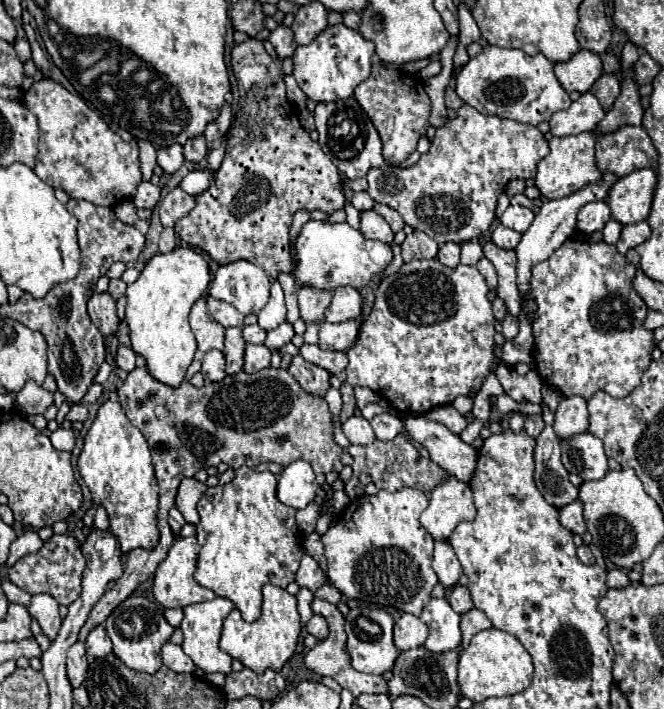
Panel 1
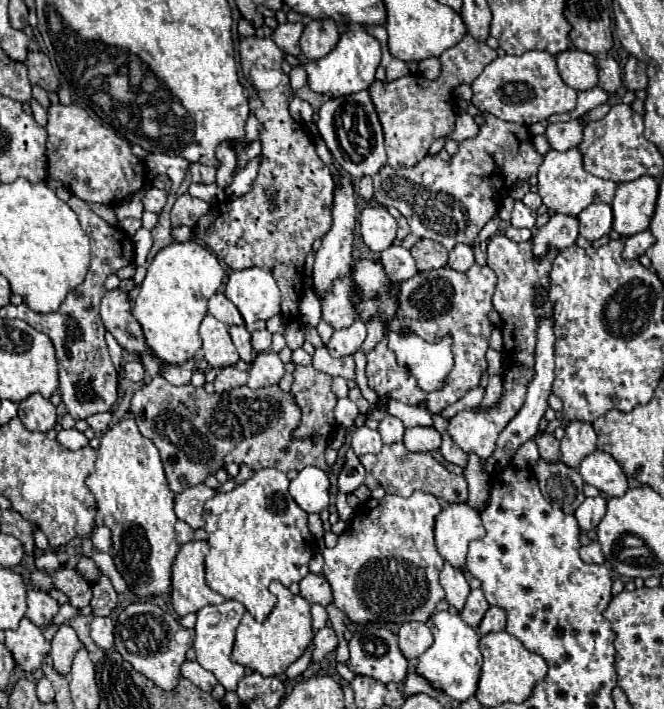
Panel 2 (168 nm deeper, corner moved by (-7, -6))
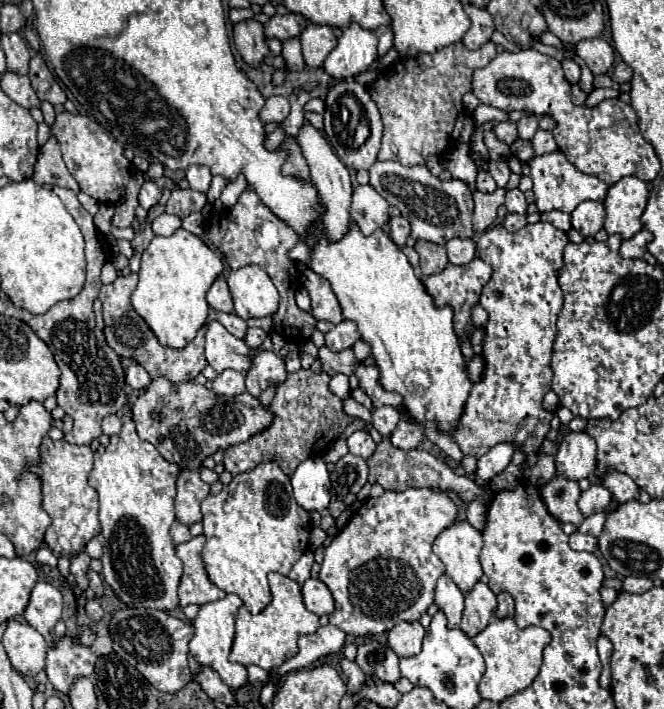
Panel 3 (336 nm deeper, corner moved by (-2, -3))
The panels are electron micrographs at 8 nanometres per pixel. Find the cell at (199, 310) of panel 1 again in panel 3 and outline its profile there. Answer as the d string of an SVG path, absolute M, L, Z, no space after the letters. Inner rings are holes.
M209 320L205 332L205 358L207 362L217 370L223 372L227 368L247 372L251 366L251 360L247 358L249 346L231 336L217 320Z

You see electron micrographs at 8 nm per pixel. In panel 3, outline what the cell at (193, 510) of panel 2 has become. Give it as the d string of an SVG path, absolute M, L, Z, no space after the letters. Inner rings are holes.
M183 470L177 478L175 516L181 524L191 526L201 522L199 504L209 494L209 484L199 478L199 470Z

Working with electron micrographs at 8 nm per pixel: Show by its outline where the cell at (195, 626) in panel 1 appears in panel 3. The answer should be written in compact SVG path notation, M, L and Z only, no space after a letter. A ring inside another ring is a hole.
M227 594L223 600L215 600L215 602L203 604L199 608L197 618L193 620L195 636L189 642L189 650L195 656L195 660L199 664L209 666L215 672L219 672L221 680L229 688L233 688L233 690L237 690L237 688L247 684L247 670L245 670L245 666L229 662L229 652L231 652L231 644L233 644L233 636L235 636L235 616L237 616L237 610L241 608L241 604L243 602L241 602L241 598L237 594Z

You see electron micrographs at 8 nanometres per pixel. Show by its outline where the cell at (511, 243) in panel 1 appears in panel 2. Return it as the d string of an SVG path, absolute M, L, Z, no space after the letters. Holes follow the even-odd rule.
M506 227L506 231L504 231L504 235L508 237L508 239L512 239L512 241L528 241L530 237L532 237L532 231L530 229L518 229L518 227Z

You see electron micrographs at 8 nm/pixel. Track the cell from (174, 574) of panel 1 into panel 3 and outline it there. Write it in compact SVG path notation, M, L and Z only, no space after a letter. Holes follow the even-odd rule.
M195 536L185 544L177 546L177 558L183 562L183 576L179 584L179 606L185 608L189 604L207 604L213 600L221 600L225 596L223 590L219 590L205 572L201 550L205 544L205 536Z

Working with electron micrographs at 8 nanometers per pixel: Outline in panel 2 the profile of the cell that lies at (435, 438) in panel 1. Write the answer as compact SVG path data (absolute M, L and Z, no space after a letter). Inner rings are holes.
M412 427L404 433L404 445L408 451L434 451L440 447L440 433L434 427Z

